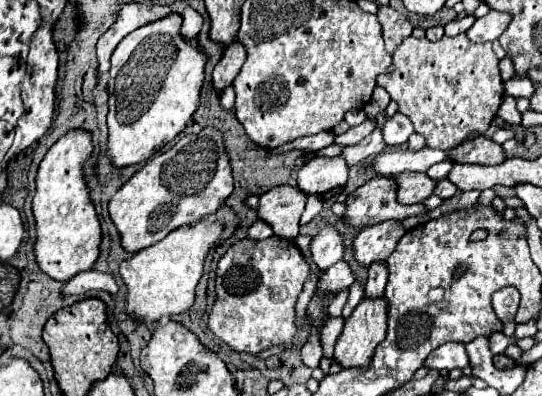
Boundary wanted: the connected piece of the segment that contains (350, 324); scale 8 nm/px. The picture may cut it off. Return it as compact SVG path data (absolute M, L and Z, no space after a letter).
M385 296L363 298L359 302L359 306L353 310L353 314L345 320L345 328L343 328L341 336L337 338L333 358L337 362L341 362L343 368L351 368L351 366L367 368L375 346L385 340L385 334L387 334L387 302L385 302Z

